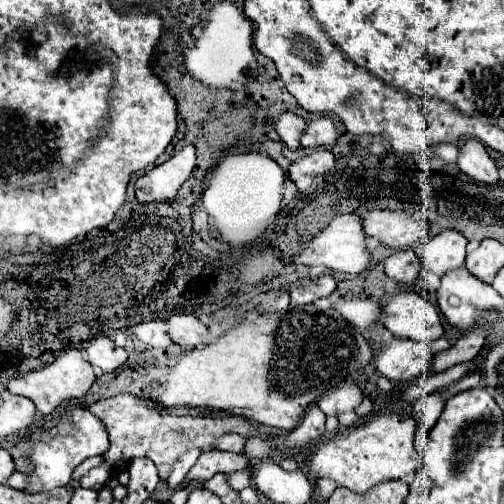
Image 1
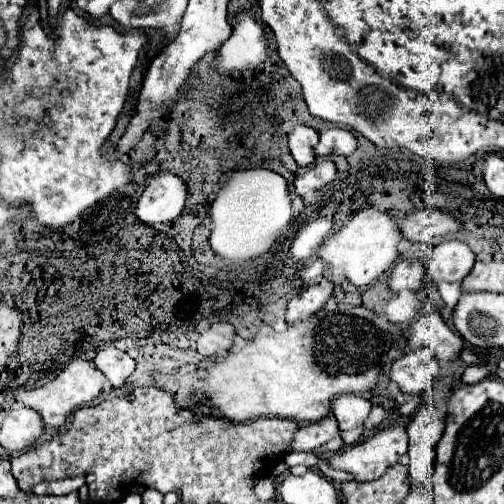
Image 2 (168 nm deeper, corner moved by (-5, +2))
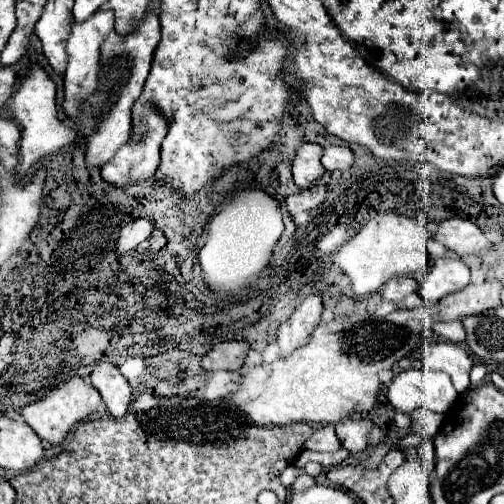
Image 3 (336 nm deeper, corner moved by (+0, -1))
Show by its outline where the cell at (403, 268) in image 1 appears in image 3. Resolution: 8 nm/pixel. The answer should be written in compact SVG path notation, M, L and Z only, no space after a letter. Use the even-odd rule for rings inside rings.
M393 277L383 285L383 289L379 293L383 299L397 303L413 291L417 291L417 281L413 277Z

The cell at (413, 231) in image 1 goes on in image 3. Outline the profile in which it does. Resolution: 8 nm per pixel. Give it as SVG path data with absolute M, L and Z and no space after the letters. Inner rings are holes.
M461 217L441 221L439 229L433 233L433 239L439 241L441 245L445 245L447 249L455 251L457 255L479 253L479 251L485 251L491 247L491 243L481 233L481 229Z

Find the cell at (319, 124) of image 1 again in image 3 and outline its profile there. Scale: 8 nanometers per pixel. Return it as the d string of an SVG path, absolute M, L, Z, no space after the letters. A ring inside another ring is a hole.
M327 145L323 147L321 163L329 171L343 171L353 165L353 153L347 145Z

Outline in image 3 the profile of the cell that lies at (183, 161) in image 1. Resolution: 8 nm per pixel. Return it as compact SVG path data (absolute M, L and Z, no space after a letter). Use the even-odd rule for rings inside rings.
M141 217L141 219L135 219L133 223L125 225L117 239L117 253L123 255L123 253L139 247L143 241L147 241L151 237L153 229L155 229L155 225L153 225L153 219L149 219L149 217Z

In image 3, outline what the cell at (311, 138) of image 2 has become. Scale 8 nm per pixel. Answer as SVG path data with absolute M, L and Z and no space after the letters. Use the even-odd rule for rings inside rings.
M301 143L297 147L297 153L293 157L293 181L297 187L305 189L313 185L317 179L323 175L323 165L321 165L321 145L317 143Z

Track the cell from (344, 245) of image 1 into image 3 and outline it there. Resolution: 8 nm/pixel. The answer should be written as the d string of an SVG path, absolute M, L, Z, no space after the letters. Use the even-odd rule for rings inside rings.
M383 213L369 219L347 243L343 243L337 253L333 253L333 263L347 273L353 285L353 293L363 297L369 293L377 293L387 279L393 275L413 275L427 267L429 257L423 247L425 241L431 239L431 231L423 227L423 223L415 219L407 219L395 213Z

